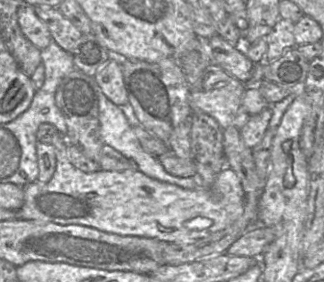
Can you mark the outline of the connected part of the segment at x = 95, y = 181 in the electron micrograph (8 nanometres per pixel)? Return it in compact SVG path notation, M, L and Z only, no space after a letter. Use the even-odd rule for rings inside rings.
M50 123L38 127L38 143L52 144L56 151L56 169L52 178L45 183L32 182L23 186L24 203L17 210L17 219L53 222L61 225L79 224L119 235L132 235L157 239L162 242L185 244L220 231L243 213L244 190L238 175L229 167L216 176L210 189L186 189L175 184L153 179L139 170L104 171L86 173L74 167L67 157L68 141Z

